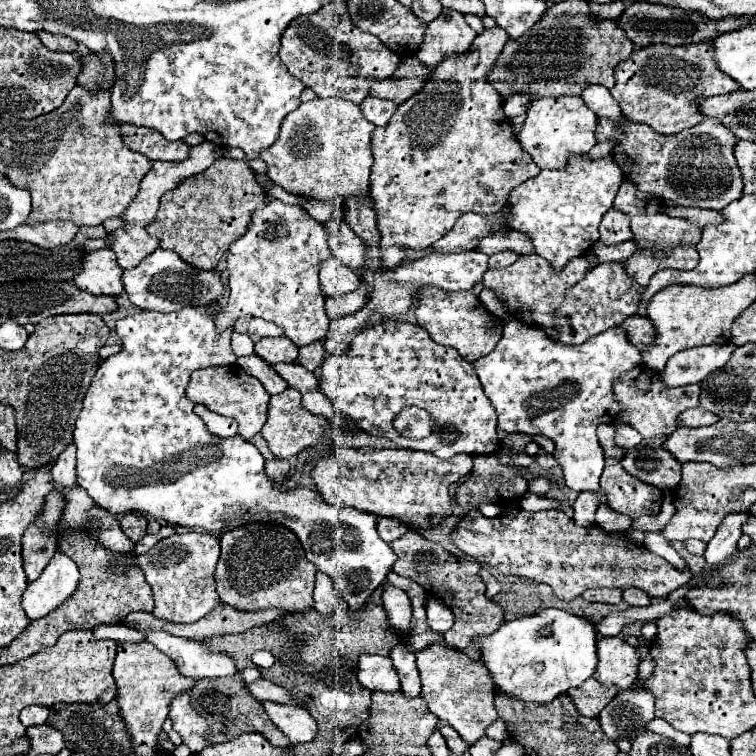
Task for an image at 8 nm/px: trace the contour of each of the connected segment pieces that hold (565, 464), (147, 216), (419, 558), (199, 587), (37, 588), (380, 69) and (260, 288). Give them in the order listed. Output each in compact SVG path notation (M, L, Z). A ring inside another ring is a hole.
M508 321L502 341L490 355L474 361L474 367L486 397L496 409L498 429L504 433L550 437L564 471L564 485L578 493L592 491L598 503L604 505L606 495L598 485L604 469L604 451L598 443L596 427L618 415L612 379L632 371L640 363L640 351L628 343L624 331L618 327L594 335L584 345L570 347L548 339L542 329Z
M203 141L202 145L196 145L190 149L190 157L186 161L180 163L168 163L168 161L154 161L152 163L152 171L148 171L148 175L142 179L140 183L140 191L134 197L134 201L126 207L126 213L120 215L120 219L124 221L124 227L120 227L118 231L112 231L106 235L106 241L110 243L110 249L116 253L116 261L122 269L134 269L146 255L154 253L158 249L158 239L146 233L146 225L154 219L156 211L158 211L158 199L162 197L162 193L174 189L178 185L178 181L190 177L190 175L198 175L202 173L206 167L210 167L218 157L222 155L222 149L218 149L216 145L208 141Z
M416 531L404 533L400 539L392 541L390 547L398 555L396 563L392 565L392 571L402 575L402 577L408 577L408 579L416 581L432 597L440 599L444 605L448 605L448 609L452 609L456 621L454 621L452 629L448 633L444 633L446 643L452 645L454 649L460 649L462 653L466 653L470 659L478 661L480 655L478 655L478 651L476 651L472 641L476 637L480 637L480 635L494 633L504 623L502 607L498 607L492 599L488 599L484 595L486 587L484 587L482 577L478 573L480 565L470 561L470 559L456 557L456 555L448 553L442 545L428 541L424 535L416 533Z
M186 531L162 539L148 553L112 561L110 571L124 573L128 567L140 567L154 595L156 607L152 615L172 623L194 623L220 603L214 583L214 569L218 557L220 557L220 541L216 537L212 537L210 533Z
M56 551L42 575L28 583L22 593L22 609L30 621L46 617L60 607L78 587L78 567L70 557Z
M346 1L328 3L314 15L294 19L284 31L280 57L288 71L318 97L344 97L356 105L368 97L368 79L388 79L400 63L400 57L378 37L364 33L352 23Z
M278 199L258 207L252 215L252 227L228 249L230 297L216 315L218 333L232 329L242 315L250 315L276 323L298 347L324 339L330 319L324 309L318 267L330 255L328 231L302 207L284 205Z

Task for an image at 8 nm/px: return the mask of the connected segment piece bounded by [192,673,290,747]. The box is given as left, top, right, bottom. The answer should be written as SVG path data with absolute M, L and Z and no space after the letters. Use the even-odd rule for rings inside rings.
M236 673L232 677L222 679L202 679L192 689L192 707L208 721L216 735L224 735L222 739L228 741L230 737L238 737L242 733L260 733L266 737L274 747L290 747L290 741L280 733L280 729L268 719L262 709L262 703L256 701L242 685L242 675Z

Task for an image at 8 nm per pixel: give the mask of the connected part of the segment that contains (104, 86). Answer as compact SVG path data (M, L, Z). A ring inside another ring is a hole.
M86 53L80 57L82 71L78 73L78 85L86 87L88 91L110 91L116 83L114 75L114 59L110 53Z

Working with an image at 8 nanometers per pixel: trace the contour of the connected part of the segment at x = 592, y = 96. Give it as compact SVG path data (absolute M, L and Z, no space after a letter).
M588 85L582 93L584 101L588 103L588 107L598 115L598 117L606 117L606 119L618 119L622 113L620 113L620 107L618 103L614 101L614 97L610 95L608 89L604 89L602 85Z

